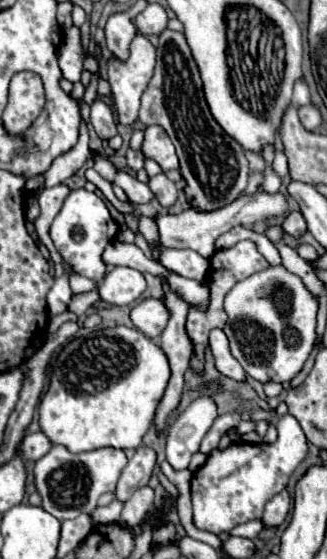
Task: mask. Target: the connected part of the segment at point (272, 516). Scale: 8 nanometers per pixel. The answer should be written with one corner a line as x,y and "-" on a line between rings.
283,489
265,505
265,513
261,519
263,527
279,527
285,521
287,513
289,513
289,493
287,489

